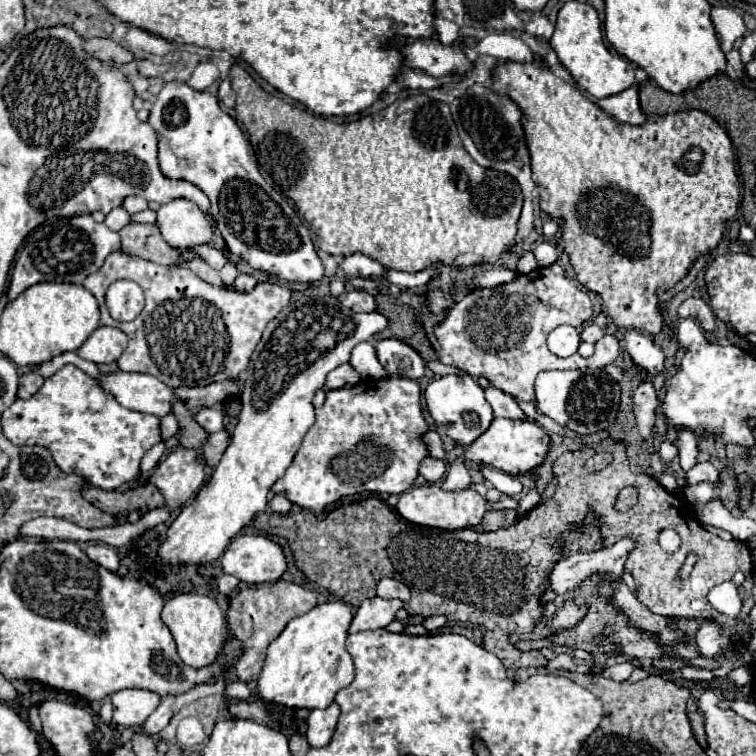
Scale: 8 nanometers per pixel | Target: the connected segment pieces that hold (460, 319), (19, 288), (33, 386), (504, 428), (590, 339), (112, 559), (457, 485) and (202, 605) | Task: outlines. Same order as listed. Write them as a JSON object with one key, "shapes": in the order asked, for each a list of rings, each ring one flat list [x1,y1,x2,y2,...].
{"shapes":[[[554,263,550,267,540,267,528,275,518,275,518,279,514,279,512,283,506,283,494,289,470,291,464,299,460,299,452,307,452,311,434,329,434,333,440,341,440,361,442,363,460,367,468,371,470,375,484,375,494,383,494,387,502,389,504,393,514,395,520,401,534,401,534,379,540,371,546,371,546,369,604,369,608,363,612,363,618,357,620,353,618,339,616,335,608,335,608,333,596,343,594,355,588,358,575,353,562,359,551,353,546,347,546,337,554,327,558,327,560,323,582,325,590,317,592,317,590,297,564,275,564,269,558,263]],[[88,213,46,221,26,237,22,251,14,261,16,267,12,269,8,299,16,299,24,289,40,281,82,283,90,273,96,273,102,267,106,255,112,251,120,251,120,235,104,223,96,223]],[[30,371,30,373,24,373,20,379,18,379,18,397,20,399,28,399,32,397,44,383,44,377,40,377,38,373]],[[494,419,490,423,490,429,486,429,486,433,482,433,482,437,478,437,478,441,472,441,472,445,468,445,464,449,464,459,472,461,472,463,486,463,492,465,494,469,500,469,508,475,524,475,530,473,534,469,538,469,540,465,544,465,548,449,550,449,550,435,536,425,534,421,510,421,510,419]],[[588,325,588,327,584,327,582,329,582,333,580,333,580,337,582,337,582,341,586,341,586,343,596,343,600,337,604,335,604,329,600,329,598,325]],[[90,543,86,547,86,555,90,557,90,561,102,565,104,569,110,569,110,571,116,571,118,569,118,555,116,551,110,547,110,545,104,545,104,543]],[[460,459,460,461,456,461,456,463,450,465,450,469,446,471,446,475,444,475,440,487,446,489,446,491,460,491,460,489,470,487,470,483,472,483,470,473,468,473,464,461]],[[182,593,164,603,162,621,168,625,174,641,178,645,180,659,190,667,206,667,210,665,222,647,224,641,224,613,212,597,198,595,198,593]]]}

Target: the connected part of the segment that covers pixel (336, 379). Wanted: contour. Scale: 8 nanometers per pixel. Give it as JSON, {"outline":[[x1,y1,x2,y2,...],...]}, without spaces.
{"outline":[[344,363,328,375,326,389,340,389,340,387,346,387,346,385,350,387,350,385,356,385,358,381,360,381,360,373,350,363]]}

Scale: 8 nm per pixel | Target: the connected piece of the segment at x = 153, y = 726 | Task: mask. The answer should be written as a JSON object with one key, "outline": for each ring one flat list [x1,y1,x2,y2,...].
{"outline":[[168,695,168,697,164,697,162,701,160,701,160,705,158,705,158,709,144,721,144,725,140,727,142,729,142,733,146,733,146,735,156,735,156,733,160,733,166,725,168,725,168,721,170,721,170,717,172,717,172,703,174,703,174,699,176,697,172,697,172,695]]}

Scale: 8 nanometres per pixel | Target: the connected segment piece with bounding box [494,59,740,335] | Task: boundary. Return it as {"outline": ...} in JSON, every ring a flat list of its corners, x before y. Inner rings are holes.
{"outline":[[542,59,534,61,534,63,504,63,498,65,494,71,494,91,500,95,508,95,512,101,516,101,520,105,520,109,524,111,524,131,528,135,528,149,530,149,530,157,532,157,532,177,538,183,540,189,540,207,542,211,546,211,550,217,562,219,564,221,564,229,562,229,562,237,560,237,560,245,566,251,566,255,570,257,570,265,576,273,576,279,580,281,580,285,584,285,586,289,598,293,602,297,604,303,604,311,608,315,608,319,620,327,620,329,642,329,650,335,658,335,664,329,664,317,662,317,662,309,660,309,660,295,670,291,680,279,686,277,688,269,694,265,694,261,702,255,706,255,708,251,716,249,718,243,722,241,724,235,724,227,726,221,732,219,738,211,738,203,740,203,740,189,738,189,738,177,734,173,734,153,732,153,732,143,728,133,706,113,702,111,686,111,686,113,674,113,674,115,666,115,666,117,658,117,658,119,650,119,644,125,632,127,632,125,622,125,618,121,614,121,610,115,606,115,596,103,590,103,580,89,576,89,574,85,562,81,560,77,556,77],[690,149,702,149,702,167,696,173,686,173,684,169,680,169,680,161,684,157,684,153,688,153],[602,219,614,219,614,233,612,235,604,235,602,239]]}

